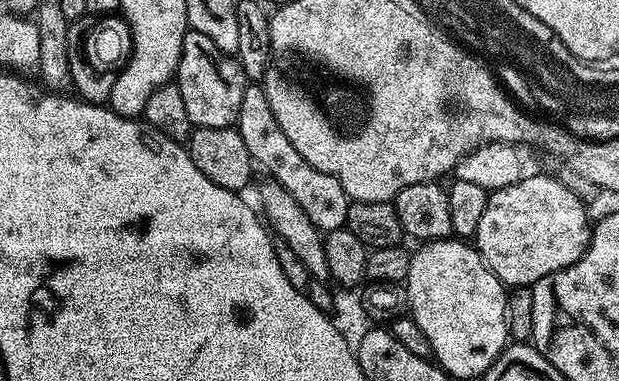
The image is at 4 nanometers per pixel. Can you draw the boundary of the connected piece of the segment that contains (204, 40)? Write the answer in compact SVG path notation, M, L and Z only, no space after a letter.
M188 29L181 44L181 60L173 82L181 88L181 96L185 100L185 109L189 111L192 127L225 128L238 123L241 96L245 96L249 79L243 75L238 61L217 48L217 44L209 40L209 36L201 36L201 32Z

